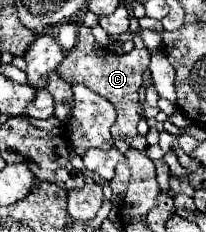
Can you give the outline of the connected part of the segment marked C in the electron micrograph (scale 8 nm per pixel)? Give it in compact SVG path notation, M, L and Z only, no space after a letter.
M137 17L130 19L129 31L133 35L132 41L135 43L135 49L131 53L125 55L117 55L111 49L105 49L101 45L97 45L95 37L91 35L91 29L81 25L77 31L77 43L71 51L67 51L63 63L57 67L57 75L67 81L67 83L83 83L89 89L93 89L95 93L99 93L101 97L105 97L107 101L113 103L113 107L117 109L117 121L111 127L111 135L115 141L123 139L125 143L129 143L135 149L145 151L147 149L147 141L145 137L139 135L137 131L137 121L139 117L139 87L143 83L143 73L149 67L149 51L141 39L141 27L137 23Z

